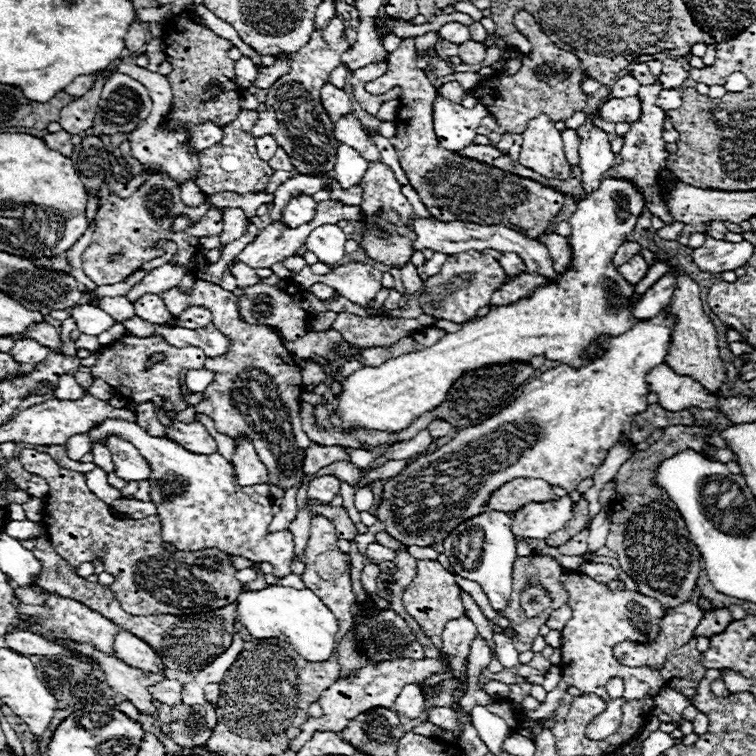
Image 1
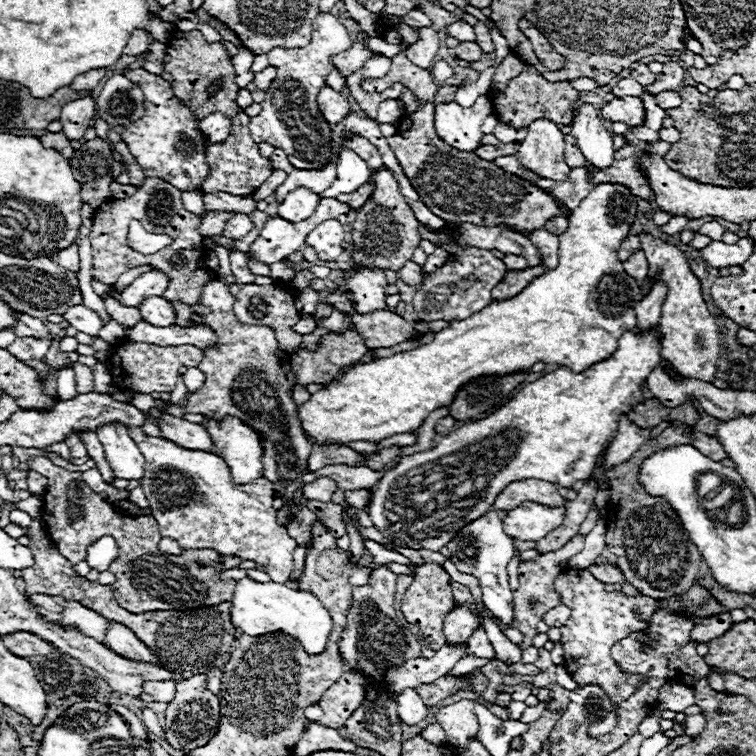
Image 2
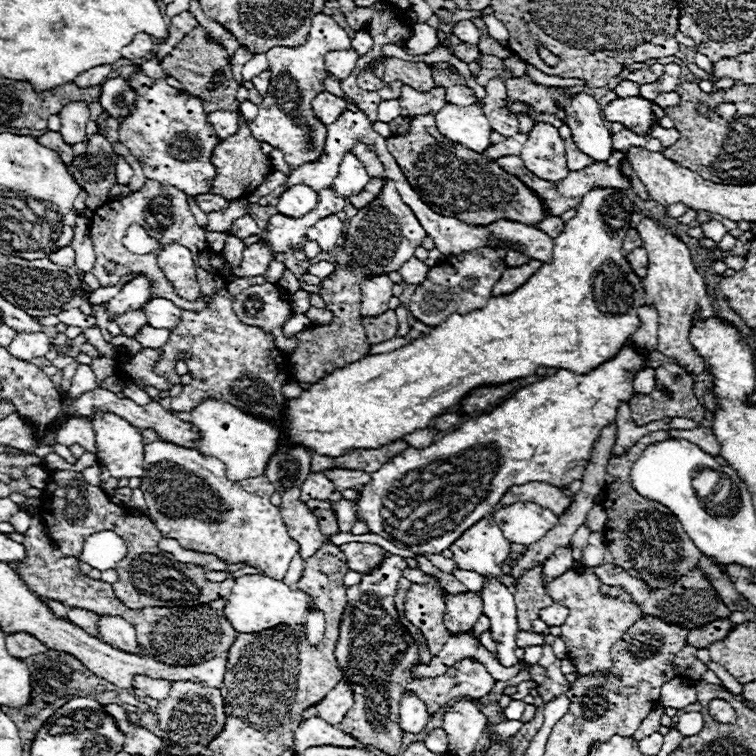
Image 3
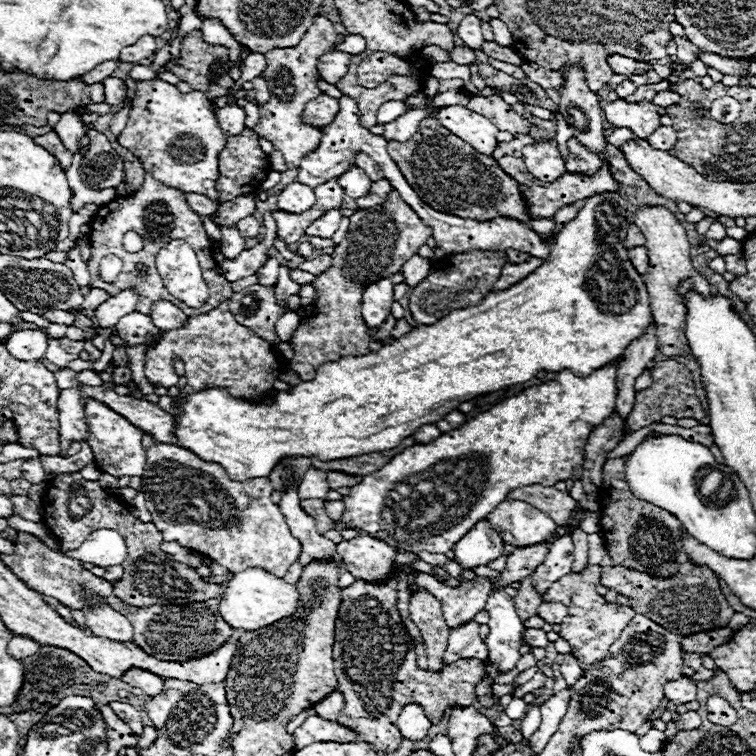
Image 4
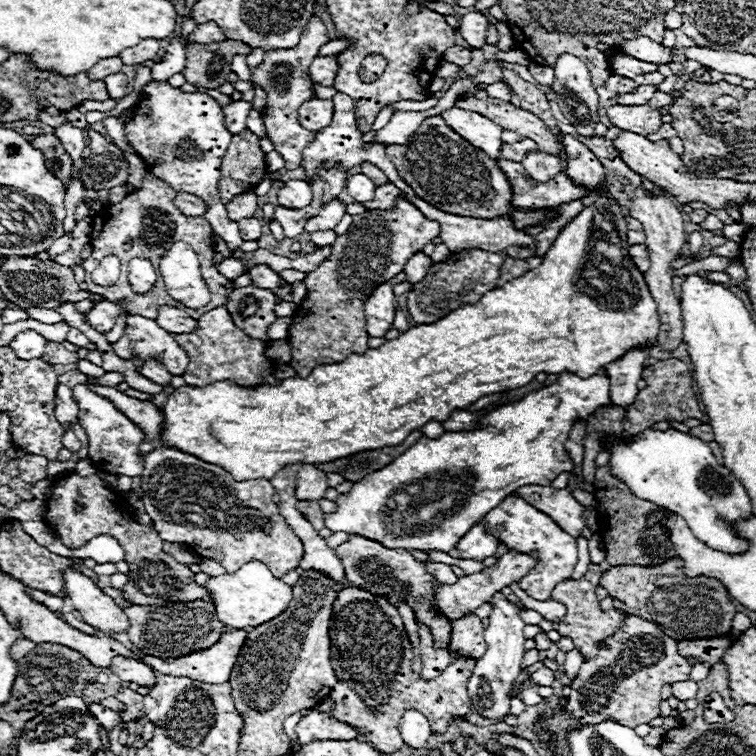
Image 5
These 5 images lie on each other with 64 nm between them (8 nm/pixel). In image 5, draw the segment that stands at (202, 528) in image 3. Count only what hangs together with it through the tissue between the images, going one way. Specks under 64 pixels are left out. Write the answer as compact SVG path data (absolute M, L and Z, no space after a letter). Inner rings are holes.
M154 448L144 458L142 494L154 500L156 510L146 512L162 540L186 544L200 556L220 562L226 572L234 572L242 564L258 560L264 562L274 576L282 578L290 570L296 570L304 556L300 538L272 502L274 488L270 480L238 482L226 470L190 454L172 448ZM180 512L194 512L194 516Z

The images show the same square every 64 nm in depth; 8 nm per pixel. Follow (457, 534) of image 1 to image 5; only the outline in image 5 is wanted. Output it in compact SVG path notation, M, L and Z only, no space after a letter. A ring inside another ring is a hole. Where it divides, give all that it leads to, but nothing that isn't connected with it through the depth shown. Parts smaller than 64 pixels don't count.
M474 524L474 528L470 528L470 532L466 532L466 536L462 536L462 540L456 544L456 550L462 558L480 562L488 556L494 556L496 548L498 540L488 532L484 524ZM494 594L490 598L492 602L492 614L490 614L490 624L484 632L484 640L488 644L486 652L482 658L476 660L476 666L472 670L472 676L466 684L468 696L472 702L472 708L478 716L488 718L488 720L504 720L510 714L510 698L508 694L512 692L512 682L520 676L522 672L522 656L524 656L524 622L520 618L520 608L512 602L508 602L502 594Z

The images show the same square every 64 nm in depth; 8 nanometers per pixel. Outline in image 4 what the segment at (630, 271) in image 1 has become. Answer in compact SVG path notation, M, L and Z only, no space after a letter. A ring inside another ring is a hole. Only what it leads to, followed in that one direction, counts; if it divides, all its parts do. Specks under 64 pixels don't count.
M646 246L630 248L630 250L628 250L628 256L630 256L634 268L638 268L638 272L646 274L646 270L648 270L648 250L646 250Z

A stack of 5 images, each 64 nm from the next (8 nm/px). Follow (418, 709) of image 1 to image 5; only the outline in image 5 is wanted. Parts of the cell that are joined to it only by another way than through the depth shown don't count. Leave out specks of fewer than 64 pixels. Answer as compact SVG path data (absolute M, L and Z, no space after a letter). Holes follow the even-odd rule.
M406 712L402 718L402 738L410 748L424 748L426 740L430 738L432 730L428 726L428 720L420 712Z

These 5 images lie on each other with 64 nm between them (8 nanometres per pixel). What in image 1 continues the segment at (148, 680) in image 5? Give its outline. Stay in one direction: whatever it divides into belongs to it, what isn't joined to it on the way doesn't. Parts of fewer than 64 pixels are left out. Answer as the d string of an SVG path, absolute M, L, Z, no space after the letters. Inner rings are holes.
M162 680L154 686L150 686L148 692L154 696L154 700L174 706L180 700L180 688L182 688L182 684L178 680Z

